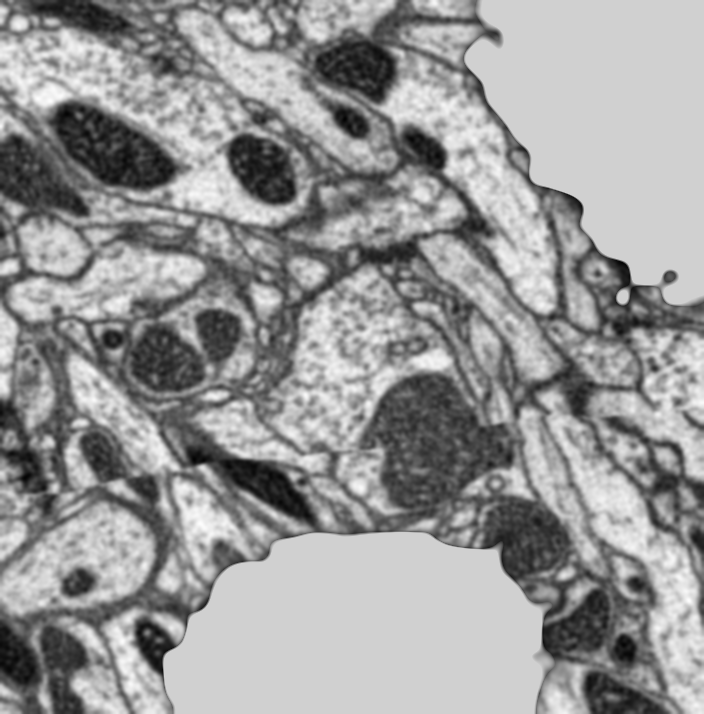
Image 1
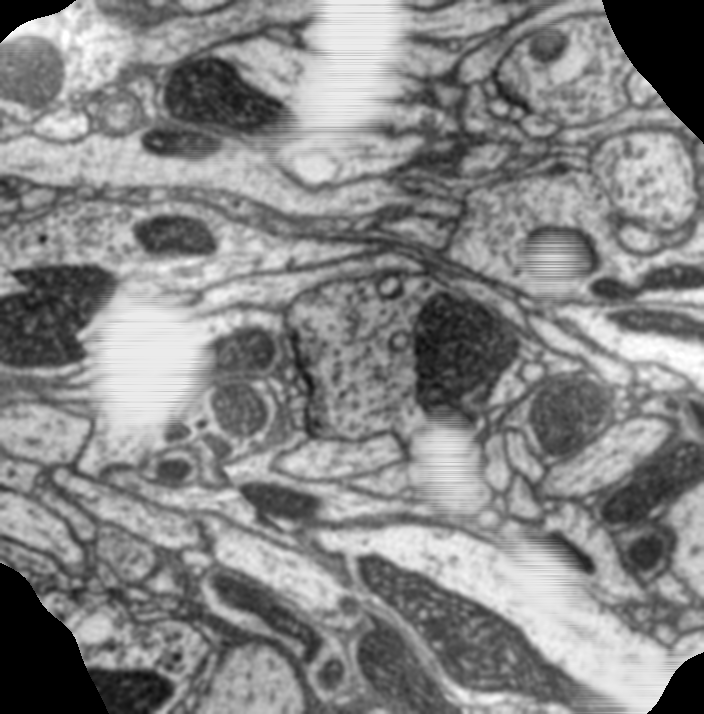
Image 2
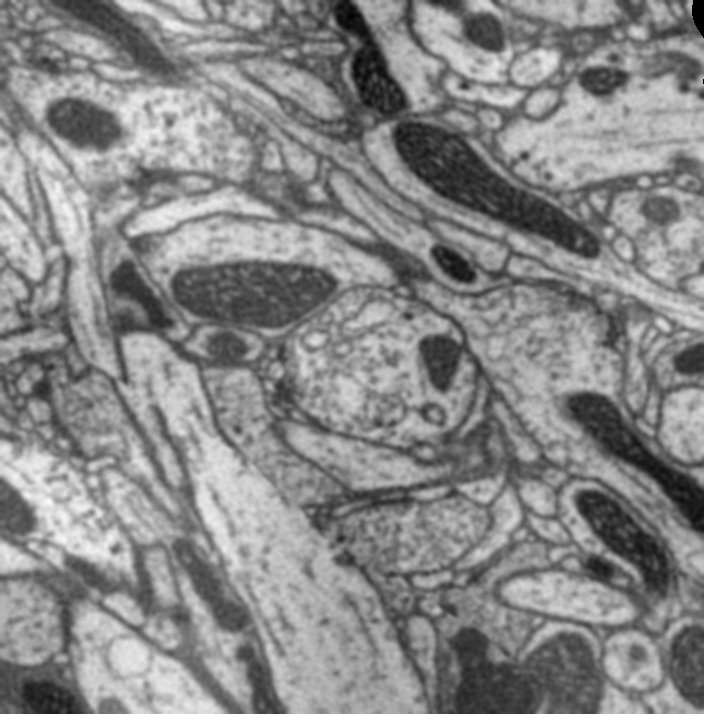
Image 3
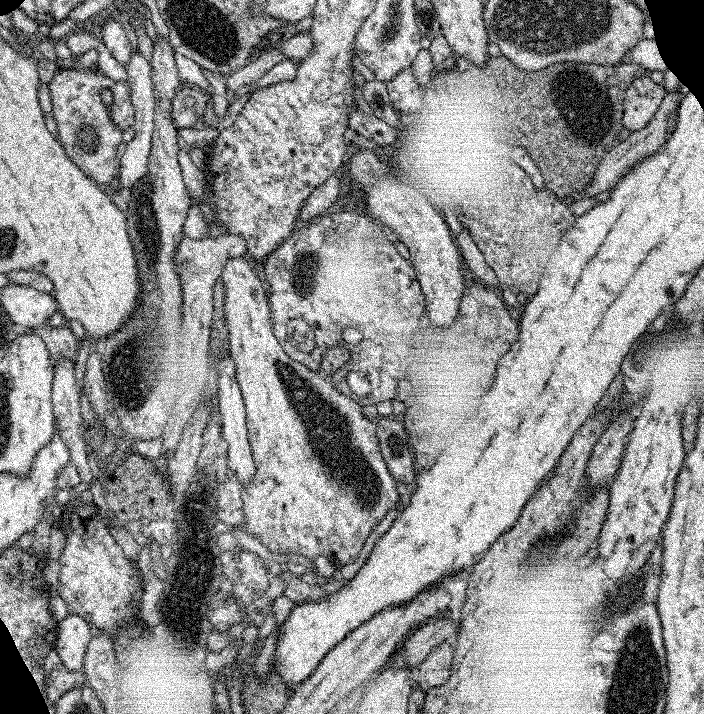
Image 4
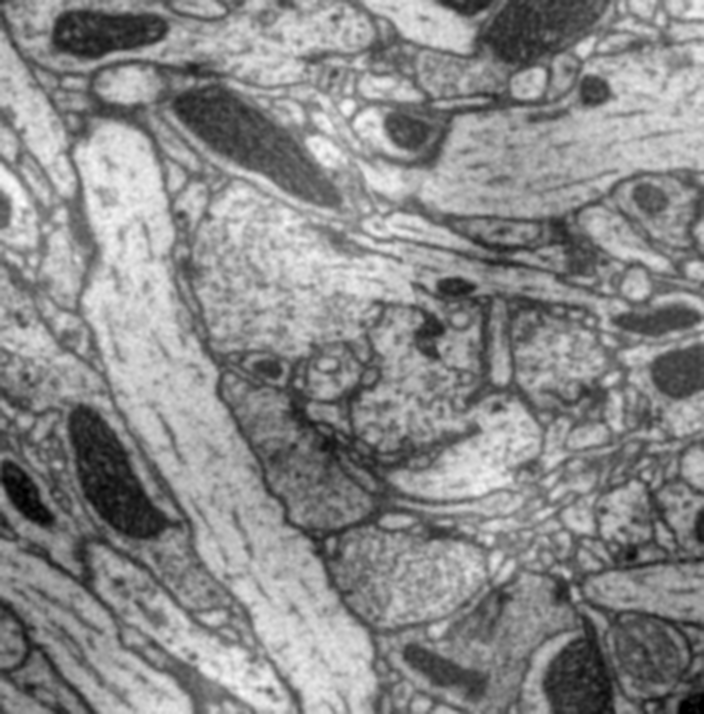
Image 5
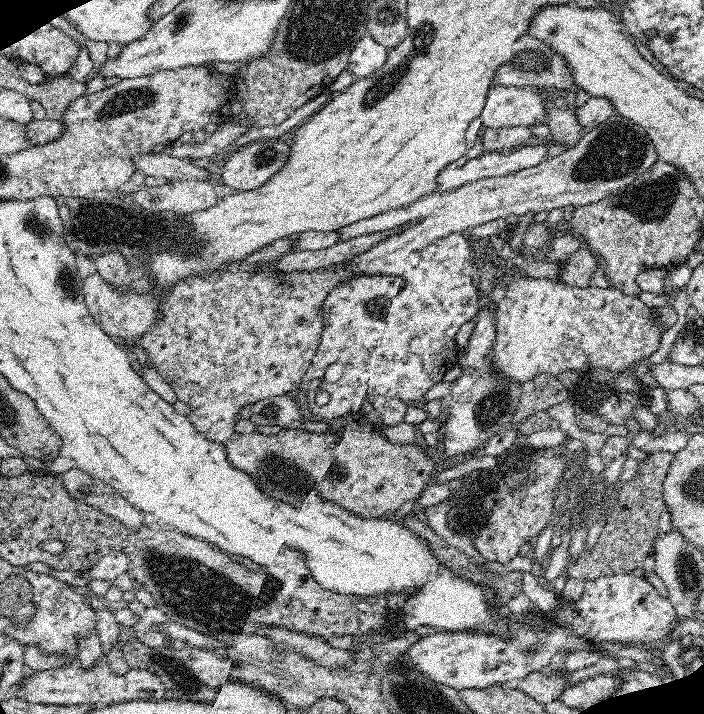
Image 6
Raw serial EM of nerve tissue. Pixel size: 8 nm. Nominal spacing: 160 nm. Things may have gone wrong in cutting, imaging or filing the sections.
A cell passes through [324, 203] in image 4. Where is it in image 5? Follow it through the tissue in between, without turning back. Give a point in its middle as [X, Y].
[499, 353]

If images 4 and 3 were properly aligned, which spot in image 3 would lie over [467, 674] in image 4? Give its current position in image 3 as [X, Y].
[34, 331]

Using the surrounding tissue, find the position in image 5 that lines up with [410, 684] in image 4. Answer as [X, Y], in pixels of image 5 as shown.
[39, 277]

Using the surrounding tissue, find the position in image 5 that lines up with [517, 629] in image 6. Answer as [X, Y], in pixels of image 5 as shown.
[347, 695]

